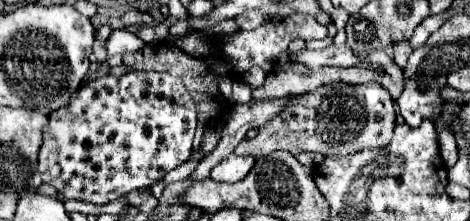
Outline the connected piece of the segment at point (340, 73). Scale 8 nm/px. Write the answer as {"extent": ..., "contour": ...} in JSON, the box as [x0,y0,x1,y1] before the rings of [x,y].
{"extent":[252,66,404,100],"contour":[[[290,66],[288,70],[282,70],[282,72],[274,70],[274,72],[272,72],[272,80],[264,80],[262,86],[252,88],[252,98],[272,100],[272,98],[288,96],[288,94],[304,94],[304,92],[316,90],[316,88],[322,86],[322,84],[330,84],[330,82],[334,82],[334,80],[344,80],[344,82],[350,82],[350,84],[362,84],[362,82],[374,80],[374,82],[378,82],[378,84],[382,84],[382,86],[390,92],[390,96],[392,96],[394,100],[398,100],[400,94],[402,94],[402,90],[404,90],[404,80],[396,84],[396,82],[392,82],[392,78],[390,78],[386,72],[382,72],[382,70],[368,70],[368,68],[356,68],[356,66],[350,66],[350,68],[318,66],[318,68],[310,68],[306,74],[302,74],[302,72],[298,72],[294,66]]]}

